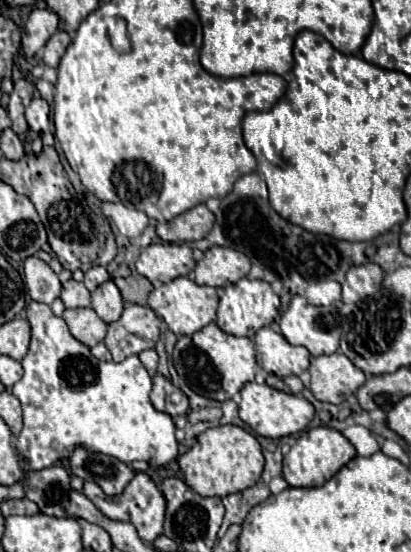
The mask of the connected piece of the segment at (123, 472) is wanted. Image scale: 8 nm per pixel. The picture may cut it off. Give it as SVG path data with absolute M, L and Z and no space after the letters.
M77 447L71 455L71 471L73 475L97 483L105 495L121 495L125 491L129 479L133 479L135 471L121 463L119 459L113 459L109 455L101 453L91 453L83 447Z

